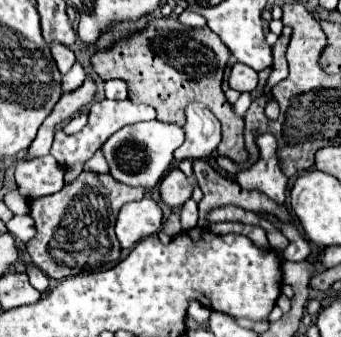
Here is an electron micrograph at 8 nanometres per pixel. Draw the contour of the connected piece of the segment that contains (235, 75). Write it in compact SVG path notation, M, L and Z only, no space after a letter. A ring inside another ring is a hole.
M236 63L230 71L230 89L244 93L244 91L254 91L258 85L258 73L252 71L252 67L244 63Z

